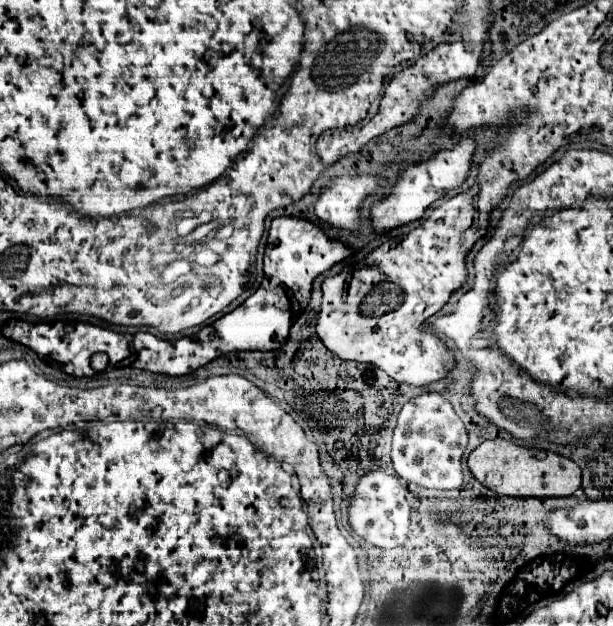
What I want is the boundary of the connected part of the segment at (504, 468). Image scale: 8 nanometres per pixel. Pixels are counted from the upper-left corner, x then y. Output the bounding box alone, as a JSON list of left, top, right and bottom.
[467,438,581,496]

